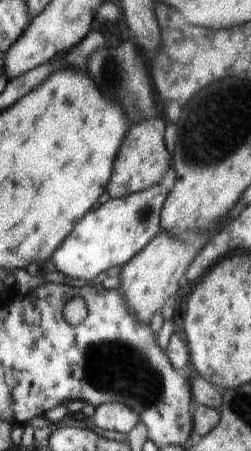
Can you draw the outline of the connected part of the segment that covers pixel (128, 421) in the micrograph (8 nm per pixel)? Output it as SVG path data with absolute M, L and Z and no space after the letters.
M114 400L95 406L95 413L91 419L100 429L127 434L140 422L138 413L134 413L128 405Z

